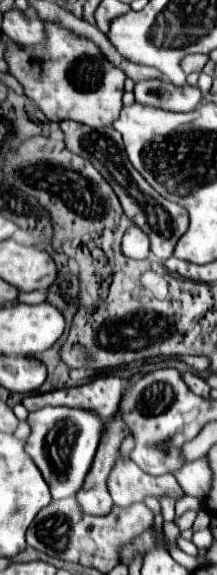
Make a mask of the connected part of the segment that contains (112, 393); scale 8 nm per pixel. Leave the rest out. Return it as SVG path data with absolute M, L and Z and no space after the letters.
M98 377L90 383L78 385L78 387L66 387L56 389L50 393L38 393L24 397L22 405L28 411L38 411L44 405L66 405L66 407L80 407L80 409L94 409L102 417L102 421L108 421L116 415L120 397L124 391L124 381L120 377Z

